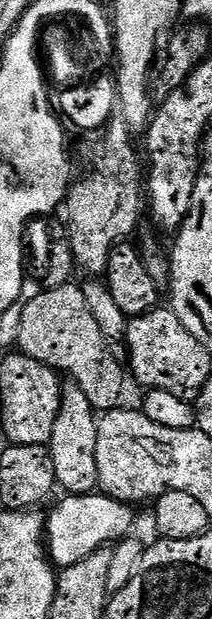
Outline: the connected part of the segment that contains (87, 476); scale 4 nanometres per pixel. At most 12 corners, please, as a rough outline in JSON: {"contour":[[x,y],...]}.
{"contour":[[60,391],[48,454],[65,495],[97,489],[98,414]]}

